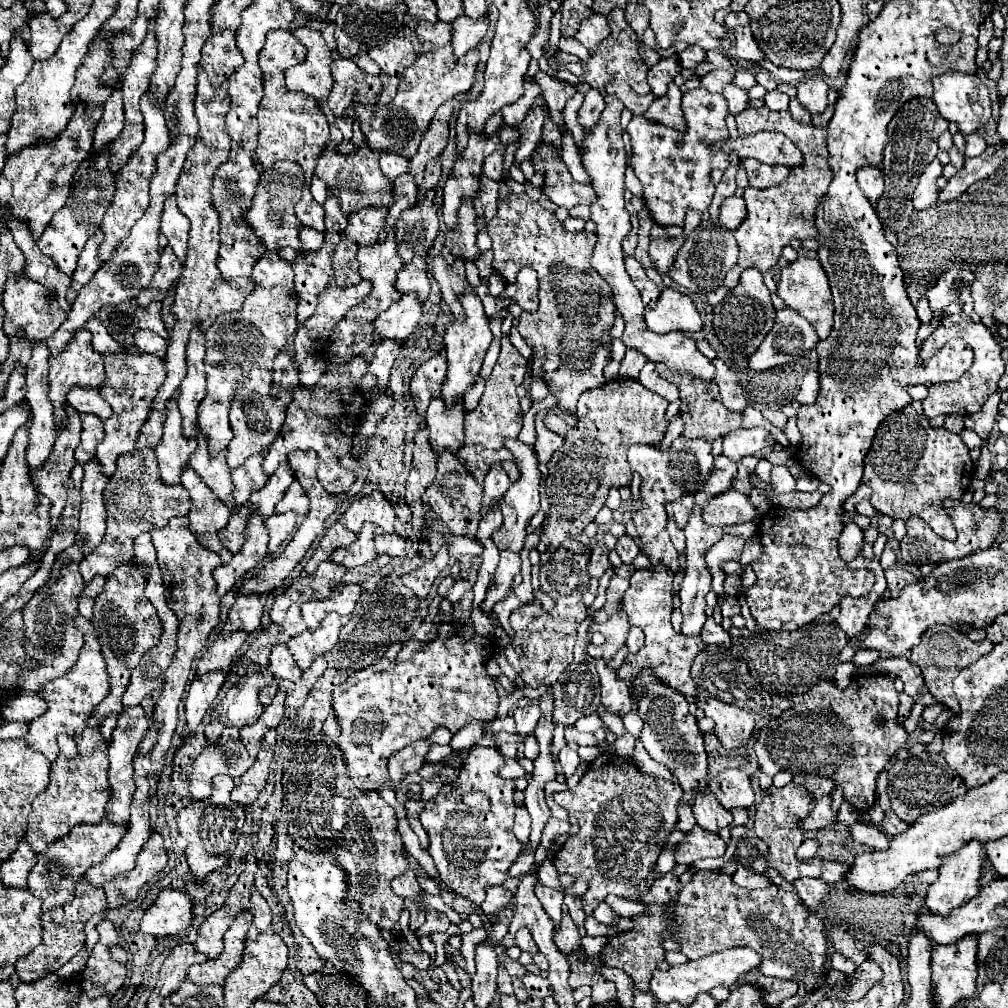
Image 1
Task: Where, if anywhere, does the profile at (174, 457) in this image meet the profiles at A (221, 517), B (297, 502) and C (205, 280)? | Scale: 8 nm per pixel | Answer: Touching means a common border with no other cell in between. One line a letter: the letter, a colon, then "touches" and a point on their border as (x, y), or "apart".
A: touches (182, 474)
B: apart
C: touches (165, 420)

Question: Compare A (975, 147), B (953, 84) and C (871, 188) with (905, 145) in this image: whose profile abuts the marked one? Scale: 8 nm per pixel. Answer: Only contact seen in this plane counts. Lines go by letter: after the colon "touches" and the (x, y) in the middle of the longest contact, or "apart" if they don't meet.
A: apart
B: touches (939, 111)
C: touches (884, 186)

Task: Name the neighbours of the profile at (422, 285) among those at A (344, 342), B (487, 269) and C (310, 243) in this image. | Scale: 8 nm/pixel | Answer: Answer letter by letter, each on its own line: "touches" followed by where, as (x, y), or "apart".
A: touches (396, 280)
B: apart
C: apart

